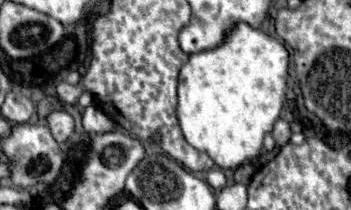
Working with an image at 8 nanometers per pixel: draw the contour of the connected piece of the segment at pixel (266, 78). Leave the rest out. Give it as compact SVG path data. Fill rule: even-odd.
M244 21L236 23L216 49L192 53L180 71L178 85L178 119L186 141L198 151L206 151L220 169L236 169L246 159L258 157L262 139L272 131L286 101L288 63L288 51L278 39Z

